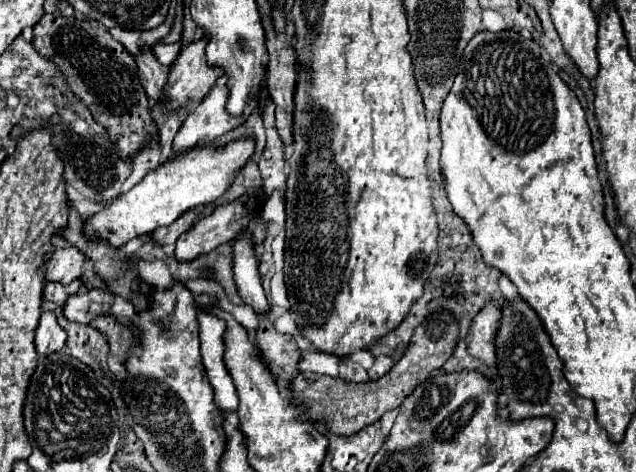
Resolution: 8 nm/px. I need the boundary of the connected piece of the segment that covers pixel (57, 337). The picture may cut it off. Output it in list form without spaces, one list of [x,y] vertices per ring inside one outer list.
[[[44,311],[40,317],[40,325],[36,329],[36,349],[40,355],[52,353],[56,349],[62,349],[66,343],[66,333],[58,325],[54,311]]]

